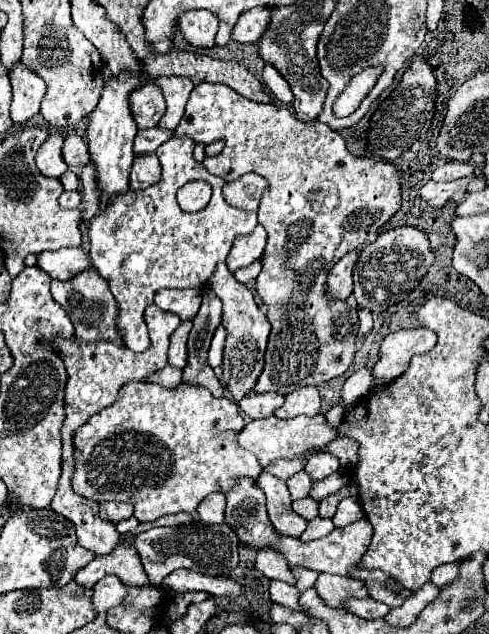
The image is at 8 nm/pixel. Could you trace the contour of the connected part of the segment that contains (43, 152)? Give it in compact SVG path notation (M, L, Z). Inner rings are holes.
M51 134L37 150L37 156L35 156L35 164L37 164L37 170L43 174L43 176L49 176L49 178L59 178L67 166L61 158L61 142L63 142L63 136L61 134Z

